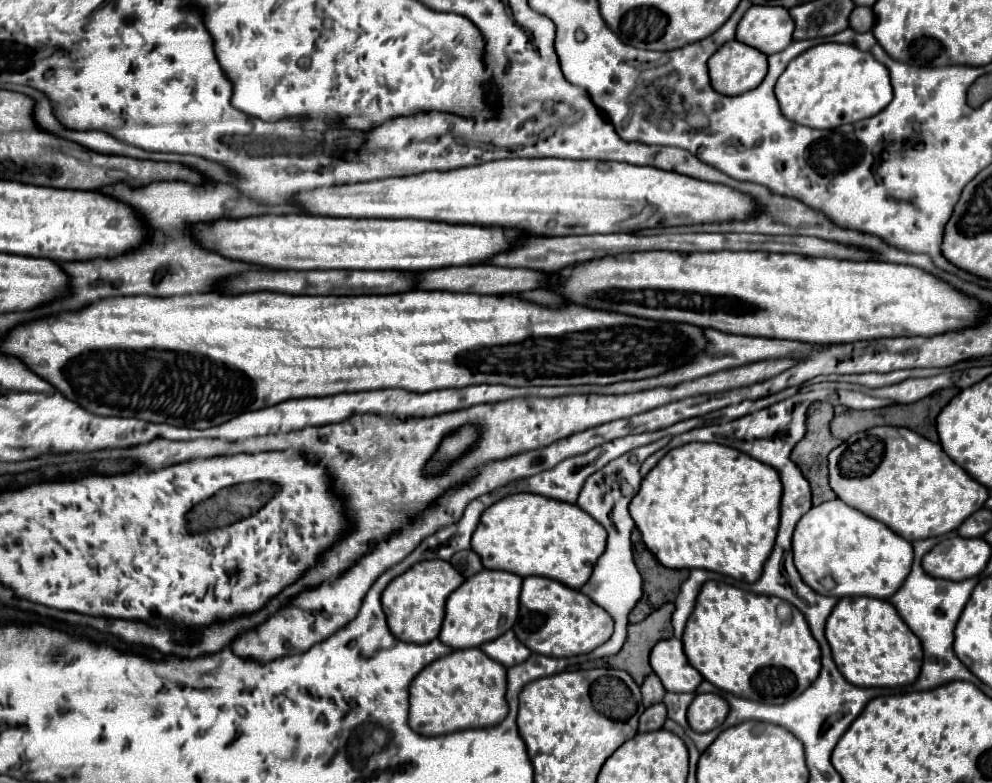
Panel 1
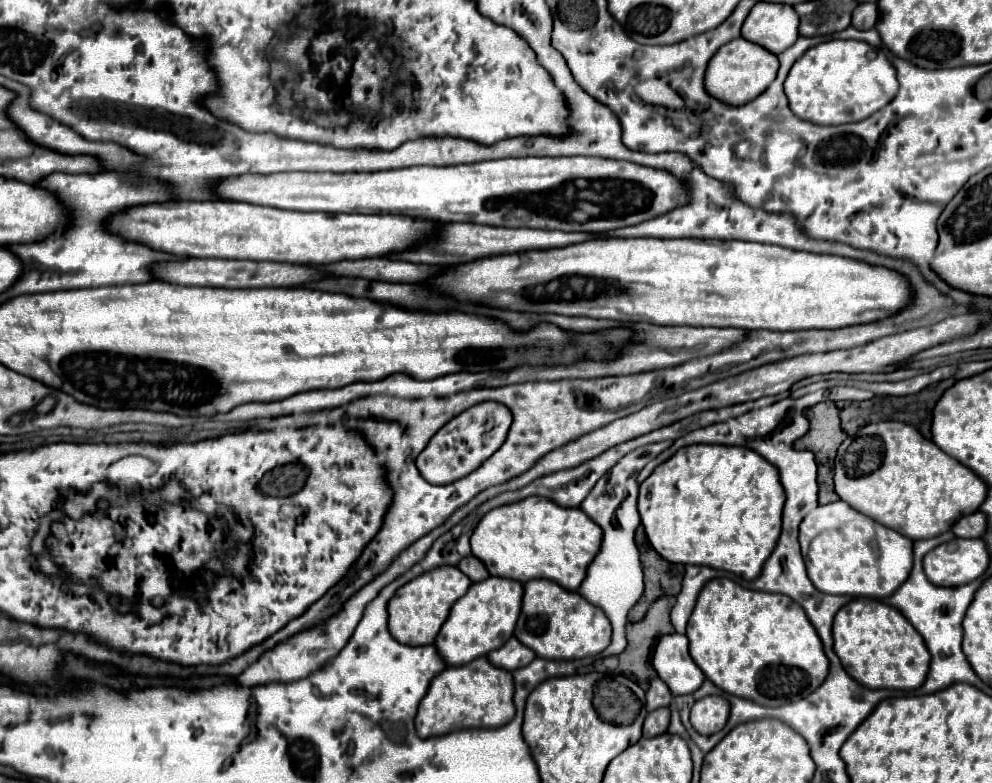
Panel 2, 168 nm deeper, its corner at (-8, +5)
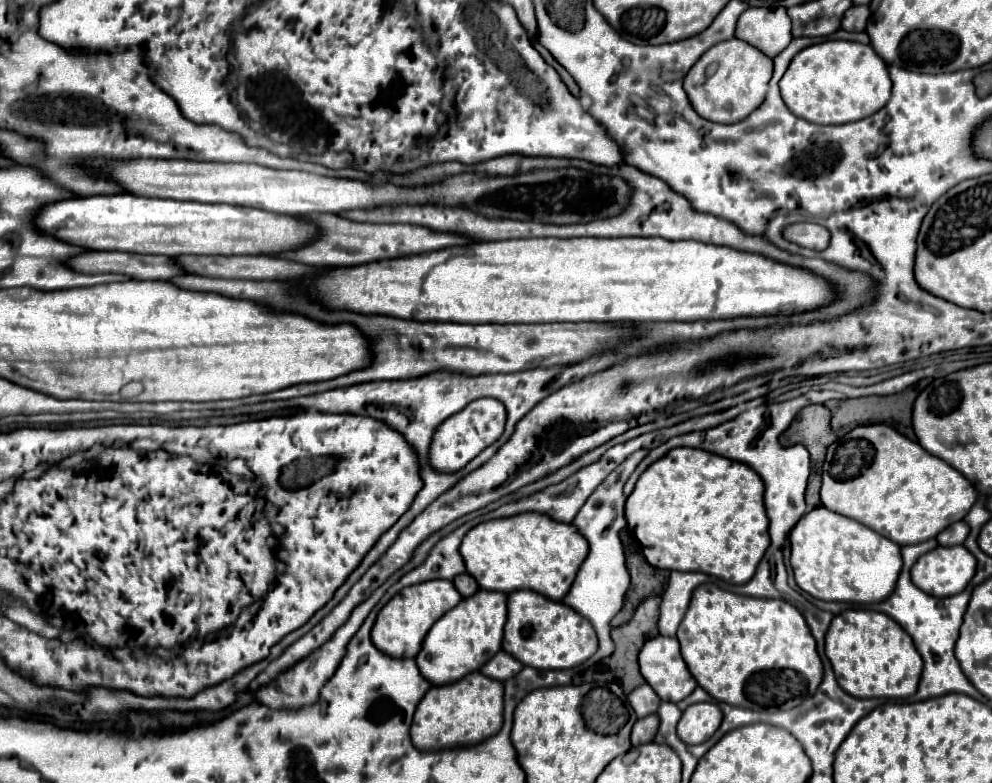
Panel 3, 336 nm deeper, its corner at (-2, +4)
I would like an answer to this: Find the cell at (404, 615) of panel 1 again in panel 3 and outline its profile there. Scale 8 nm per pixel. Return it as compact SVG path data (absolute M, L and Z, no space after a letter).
M431 579L425 583L405 587L379 611L371 631L371 639L377 645L377 649L381 649L391 657L417 657L431 625L445 611L453 609L459 601L461 601L461 593L457 593L453 581L447 579Z

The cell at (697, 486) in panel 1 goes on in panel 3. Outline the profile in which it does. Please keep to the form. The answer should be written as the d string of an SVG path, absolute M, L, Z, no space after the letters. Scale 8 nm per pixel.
M677 447L655 461L625 503L625 517L649 565L703 571L729 583L747 583L769 547L763 479L741 461L703 449Z

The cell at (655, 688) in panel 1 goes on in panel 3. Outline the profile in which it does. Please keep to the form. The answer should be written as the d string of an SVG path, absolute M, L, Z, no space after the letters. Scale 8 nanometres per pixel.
M643 683L643 685L637 687L633 693L629 693L629 703L631 703L631 707L635 709L637 717L647 717L647 715L651 715L651 713L657 711L661 699L657 697L657 693L653 691L651 685Z

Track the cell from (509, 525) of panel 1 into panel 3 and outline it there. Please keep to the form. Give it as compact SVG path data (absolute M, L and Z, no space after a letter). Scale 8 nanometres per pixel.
M527 511L479 523L463 537L459 551L465 559L467 573L473 575L483 589L503 593L531 589L553 601L561 601L585 561L589 545L573 523L553 521L545 513Z

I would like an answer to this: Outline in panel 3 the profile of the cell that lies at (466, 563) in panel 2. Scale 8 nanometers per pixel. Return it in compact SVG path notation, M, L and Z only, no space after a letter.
M461 573L461 575L457 575L457 577L453 579L453 583L455 583L457 591L459 591L463 597L469 597L469 595L473 595L473 593L479 589L477 581L475 581L469 573Z

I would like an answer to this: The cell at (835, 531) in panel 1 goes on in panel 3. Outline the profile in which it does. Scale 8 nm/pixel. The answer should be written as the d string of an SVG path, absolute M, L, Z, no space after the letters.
M825 507L805 513L789 534L789 563L797 585L823 601L877 603L893 593L901 571L901 547L873 529Z

